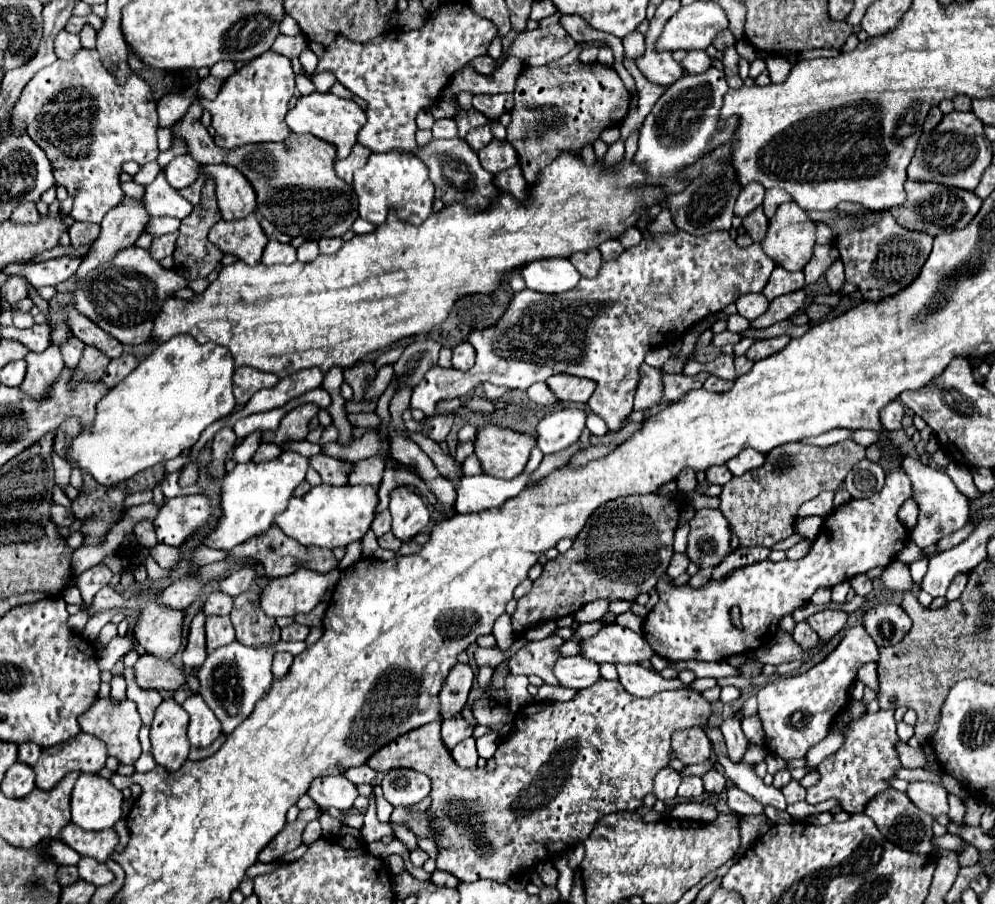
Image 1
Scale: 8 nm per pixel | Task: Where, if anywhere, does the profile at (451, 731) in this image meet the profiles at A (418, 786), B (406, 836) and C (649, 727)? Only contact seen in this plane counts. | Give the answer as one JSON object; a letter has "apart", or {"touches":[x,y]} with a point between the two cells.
{"A":"apart","B":"apart","C":{"touches":[441,737]}}

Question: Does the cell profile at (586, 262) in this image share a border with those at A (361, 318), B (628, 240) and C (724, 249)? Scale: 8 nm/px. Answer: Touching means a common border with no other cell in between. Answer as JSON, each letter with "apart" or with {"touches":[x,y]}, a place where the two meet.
{"A":{"touches":[583,253]},"B":"apart","C":{"touches":[597,273]}}

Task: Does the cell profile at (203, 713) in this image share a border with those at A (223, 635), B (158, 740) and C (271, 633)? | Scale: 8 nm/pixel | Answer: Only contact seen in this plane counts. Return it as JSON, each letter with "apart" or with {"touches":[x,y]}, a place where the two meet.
{"A":"apart","B":{"touches":[188,724]},"C":"apart"}

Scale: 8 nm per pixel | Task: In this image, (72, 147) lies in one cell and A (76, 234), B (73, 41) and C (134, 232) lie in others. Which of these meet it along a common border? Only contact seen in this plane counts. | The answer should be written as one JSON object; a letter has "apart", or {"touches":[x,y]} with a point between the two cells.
{"A":{"touches":[88,221]},"B":{"touches":[70,58]},"C":{"touches":[111,208]}}

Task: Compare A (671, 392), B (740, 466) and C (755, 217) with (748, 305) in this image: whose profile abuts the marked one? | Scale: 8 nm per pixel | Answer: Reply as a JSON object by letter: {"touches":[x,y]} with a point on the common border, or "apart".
{"A":"apart","B":"apart","C":"apart"}

